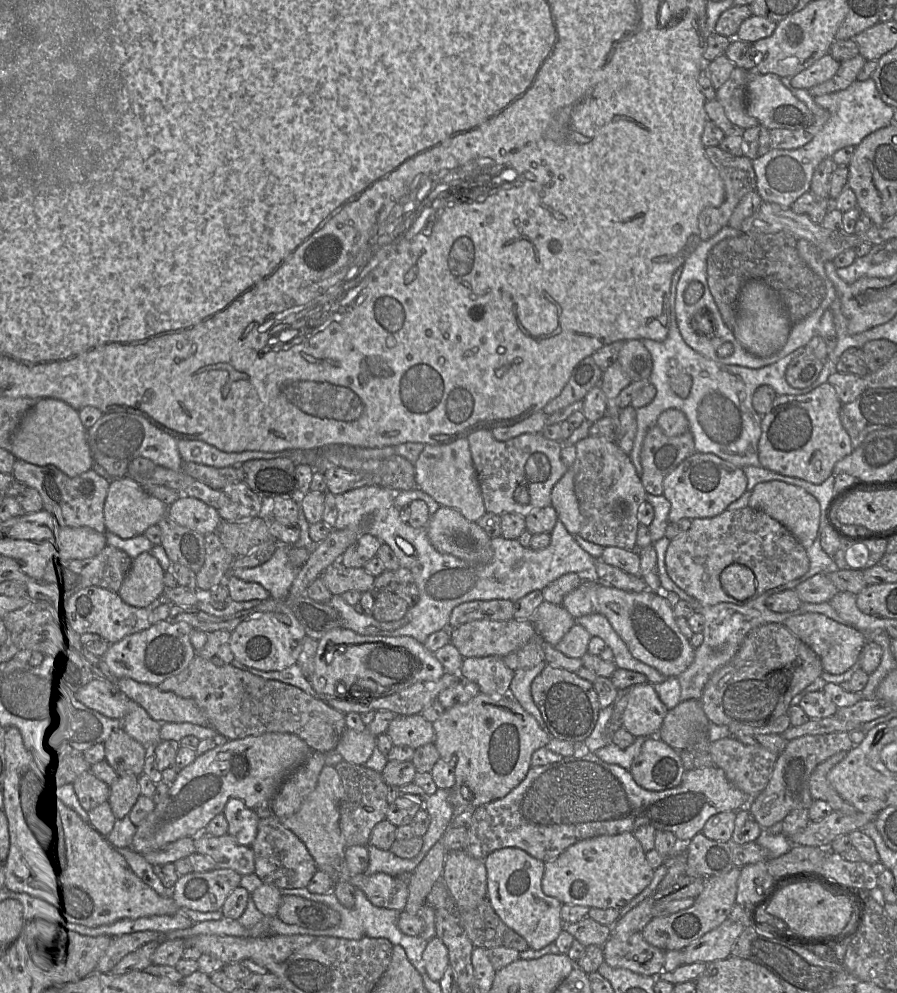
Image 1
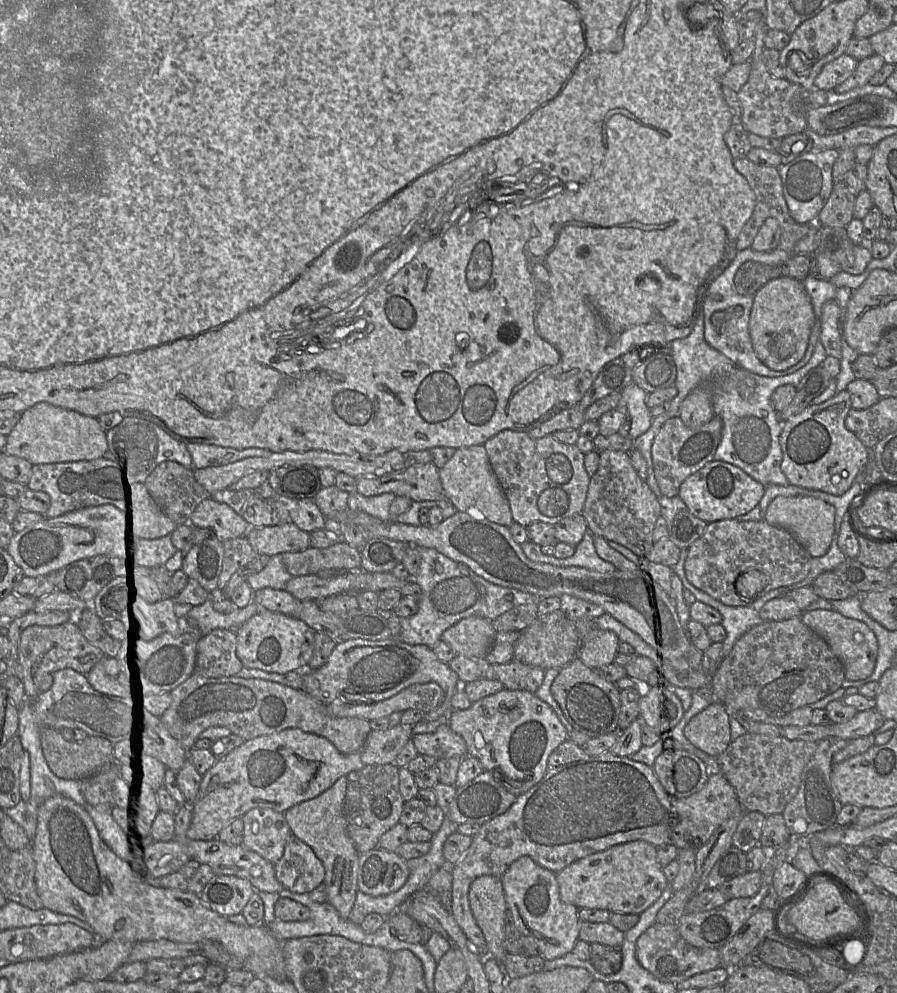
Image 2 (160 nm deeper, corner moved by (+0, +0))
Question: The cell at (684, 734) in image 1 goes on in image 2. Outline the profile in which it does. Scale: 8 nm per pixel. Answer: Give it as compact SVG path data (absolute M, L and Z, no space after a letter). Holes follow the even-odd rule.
M720 702L711 703L688 722L689 742L711 756L719 756L732 742L731 717Z

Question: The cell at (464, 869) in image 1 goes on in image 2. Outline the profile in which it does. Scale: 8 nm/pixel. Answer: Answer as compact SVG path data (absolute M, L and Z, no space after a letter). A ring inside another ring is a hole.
M491 875L477 877L469 887L468 899L486 942L482 958L489 955L502 961L507 954L504 947L504 925L508 908L500 878Z

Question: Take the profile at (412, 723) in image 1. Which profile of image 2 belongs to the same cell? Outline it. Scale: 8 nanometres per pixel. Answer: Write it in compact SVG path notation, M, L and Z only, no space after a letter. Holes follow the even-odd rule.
M440 725L432 733L413 734L411 741L419 754L434 757L436 760L467 756L464 739L448 725Z

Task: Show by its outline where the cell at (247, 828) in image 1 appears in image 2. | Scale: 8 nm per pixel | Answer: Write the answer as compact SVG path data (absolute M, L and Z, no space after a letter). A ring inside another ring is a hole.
M253 808L242 816L242 821L242 844L275 864L282 857L292 834L284 813L270 808Z

